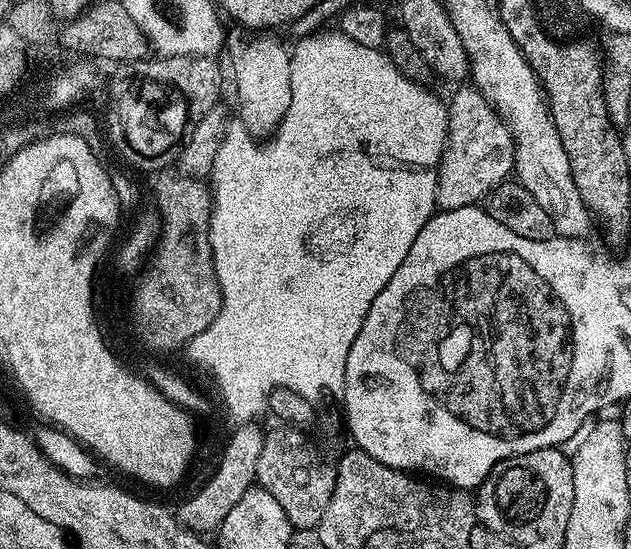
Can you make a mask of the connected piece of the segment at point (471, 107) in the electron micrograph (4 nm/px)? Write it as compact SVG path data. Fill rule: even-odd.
M464 83L460 90L447 102L448 139L444 142L444 153L440 157L440 167L436 170L436 208L457 209L458 207L479 206L489 191L509 180L516 163L516 144L504 120L496 114L492 104L484 98L475 84Z

